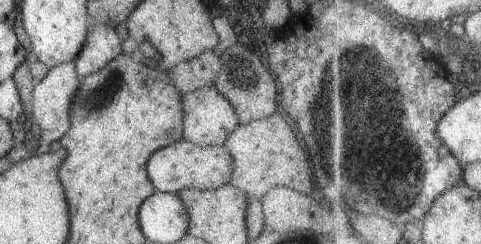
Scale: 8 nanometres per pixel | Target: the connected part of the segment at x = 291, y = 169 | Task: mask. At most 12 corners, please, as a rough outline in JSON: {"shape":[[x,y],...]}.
{"shape":[[278,112],[222,144],[228,184],[259,199],[283,186],[316,194],[306,150]]}

